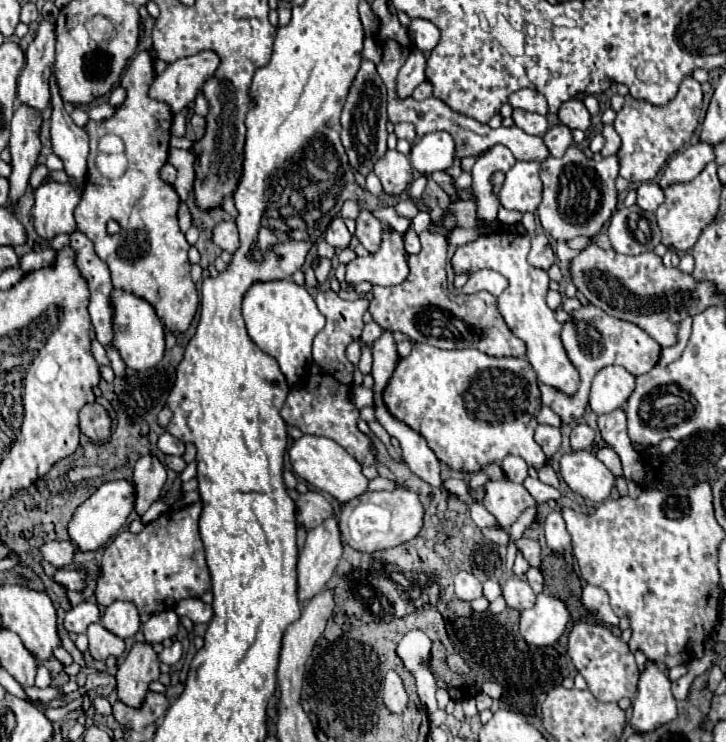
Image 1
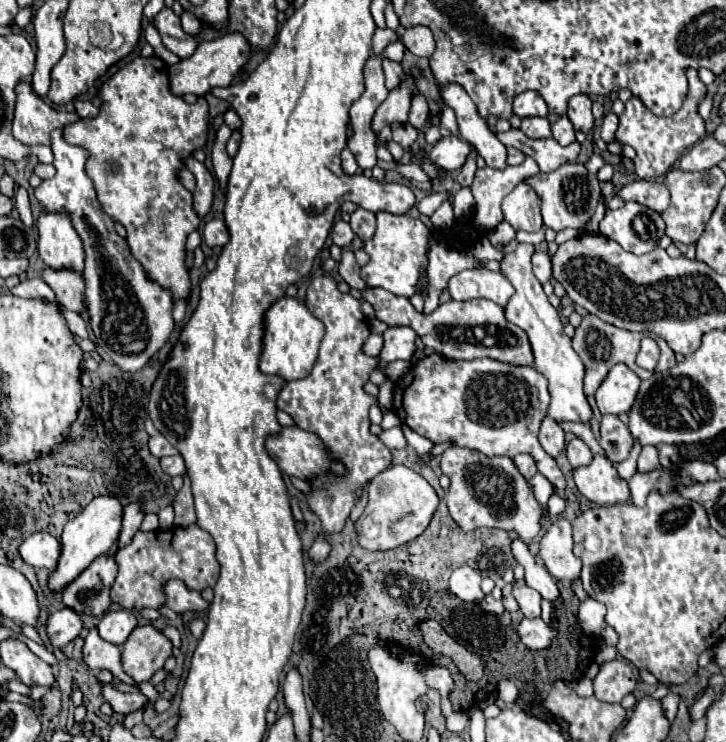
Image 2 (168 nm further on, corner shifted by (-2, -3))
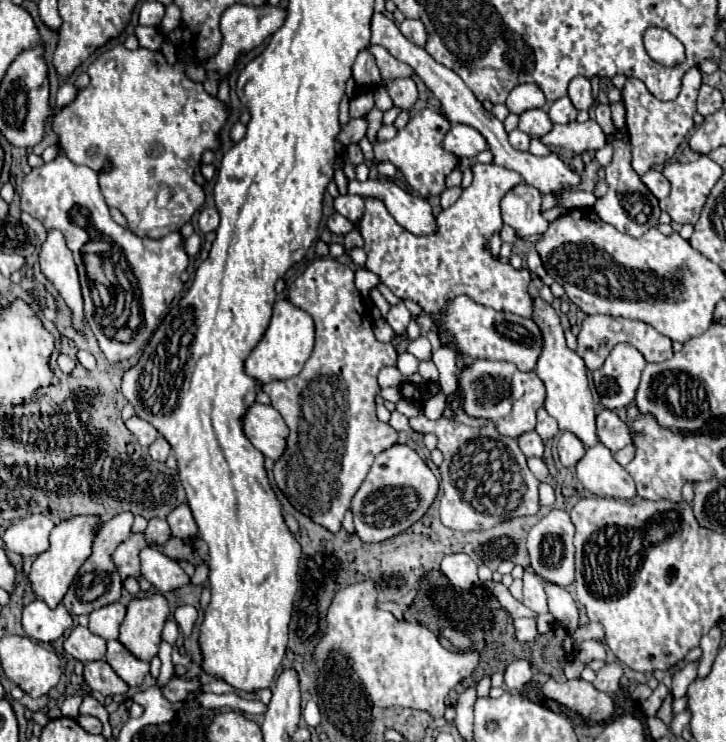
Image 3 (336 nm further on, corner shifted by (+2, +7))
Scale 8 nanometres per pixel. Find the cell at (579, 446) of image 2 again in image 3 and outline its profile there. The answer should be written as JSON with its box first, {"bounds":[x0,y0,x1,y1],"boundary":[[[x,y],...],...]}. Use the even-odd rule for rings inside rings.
{"bounds":[558,433,586,467],"boundary":[[[562,433],[558,441],[558,457],[564,467],[574,467],[586,453],[584,443],[574,433]]]}

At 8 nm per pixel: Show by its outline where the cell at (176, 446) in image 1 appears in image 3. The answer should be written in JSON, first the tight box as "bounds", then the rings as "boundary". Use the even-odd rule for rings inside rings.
{"bounds":[126,417,158,447],"boundary":[[[130,417],[126,423],[126,429],[136,437],[136,441],[140,443],[140,445],[144,445],[144,447],[148,447],[156,437],[158,437],[158,431],[148,423],[148,421],[144,421],[144,419],[140,419],[140,417]]]}

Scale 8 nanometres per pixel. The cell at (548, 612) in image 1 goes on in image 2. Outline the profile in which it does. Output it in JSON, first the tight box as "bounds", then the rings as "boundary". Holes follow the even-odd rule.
{"bounds":[518,617,558,651],"boundary":[[[536,617],[536,619],[522,619],[522,623],[518,627],[518,635],[520,635],[520,641],[528,649],[538,651],[538,649],[550,647],[550,643],[558,635],[558,631],[552,625],[544,623],[542,617]]]}

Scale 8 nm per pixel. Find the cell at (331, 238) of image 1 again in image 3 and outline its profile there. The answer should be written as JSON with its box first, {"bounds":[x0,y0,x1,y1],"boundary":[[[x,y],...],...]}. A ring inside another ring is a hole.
{"bounds":[328,213,356,235],"boundary":[[[334,213],[330,219],[328,219],[328,229],[332,231],[332,233],[336,233],[336,235],[346,235],[346,233],[350,233],[356,225],[352,223],[352,221],[348,221],[346,217],[342,217],[340,213]]]}

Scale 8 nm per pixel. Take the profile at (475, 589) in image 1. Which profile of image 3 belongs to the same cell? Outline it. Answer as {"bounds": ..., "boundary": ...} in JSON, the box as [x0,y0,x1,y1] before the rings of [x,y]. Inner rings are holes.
{"bounds":[440,553,480,589],"boundary":[[[466,553],[446,555],[442,559],[440,571],[450,579],[450,583],[454,587],[460,587],[460,589],[470,589],[480,583],[478,575],[476,575],[476,563]]]}

